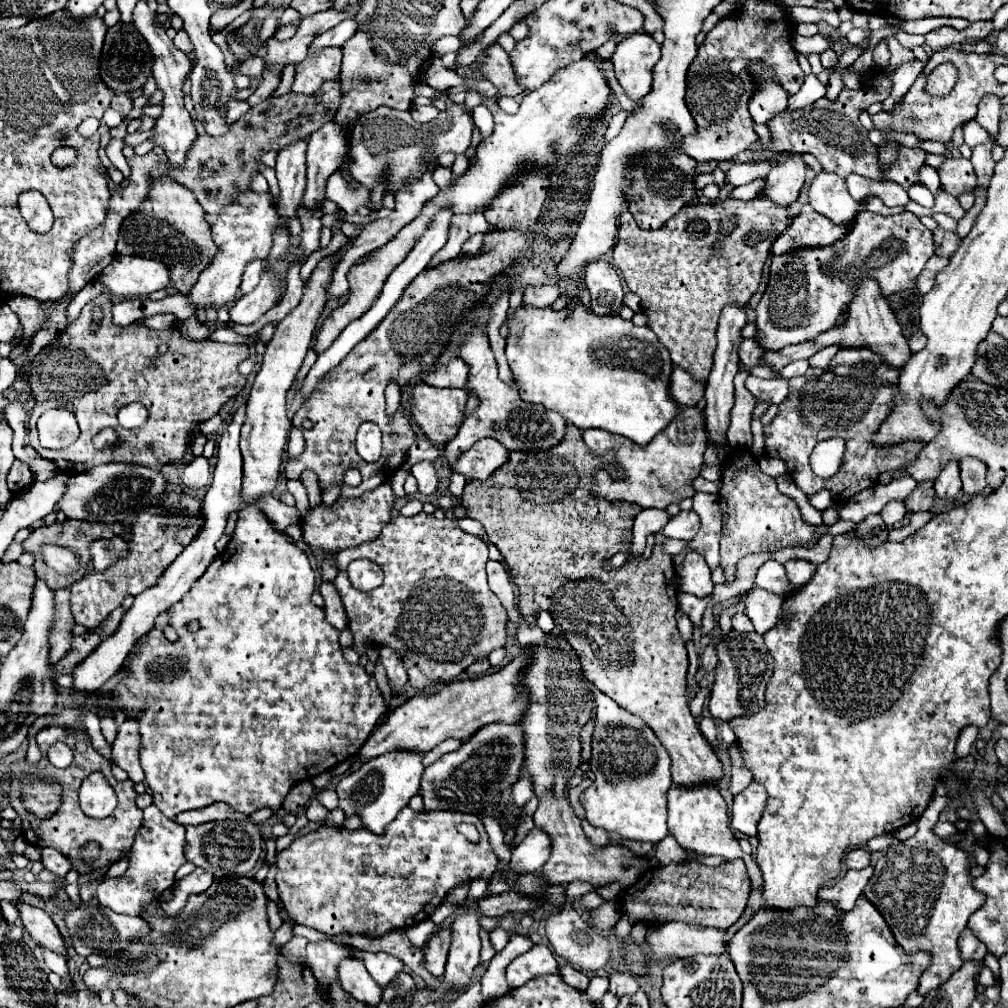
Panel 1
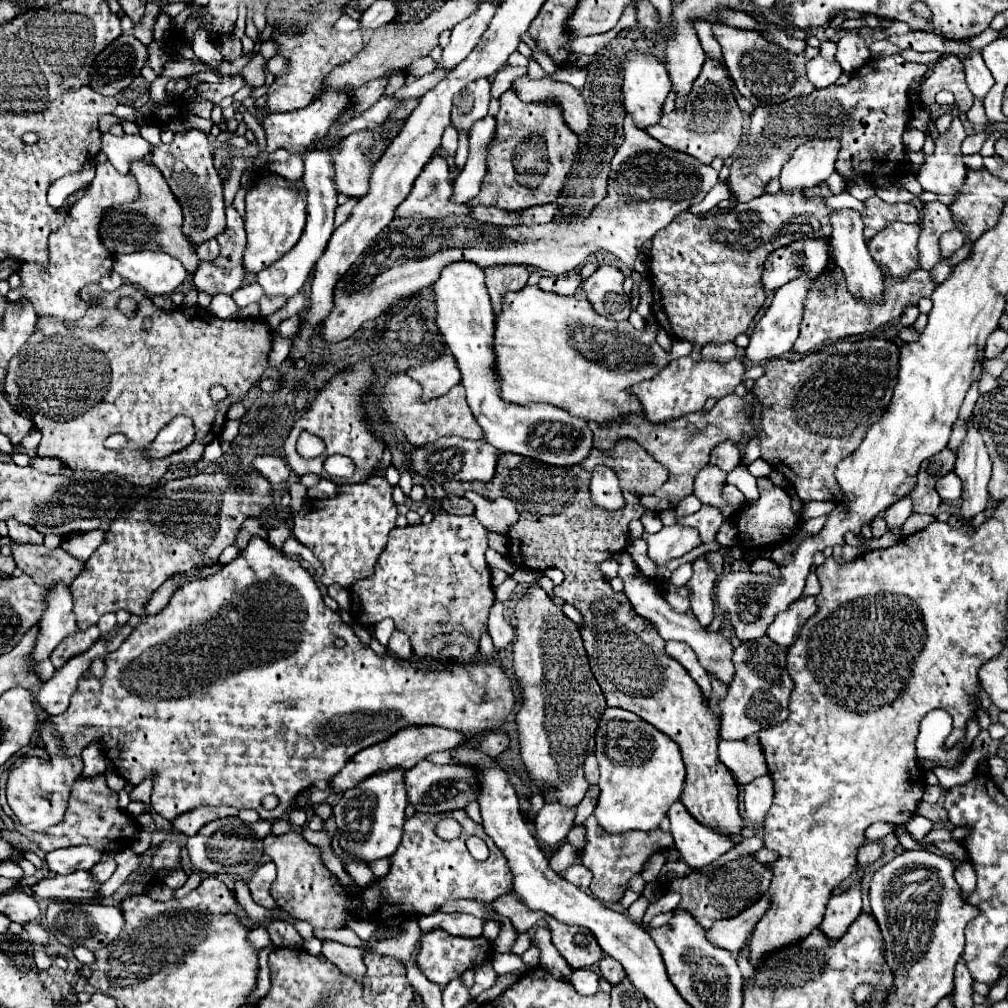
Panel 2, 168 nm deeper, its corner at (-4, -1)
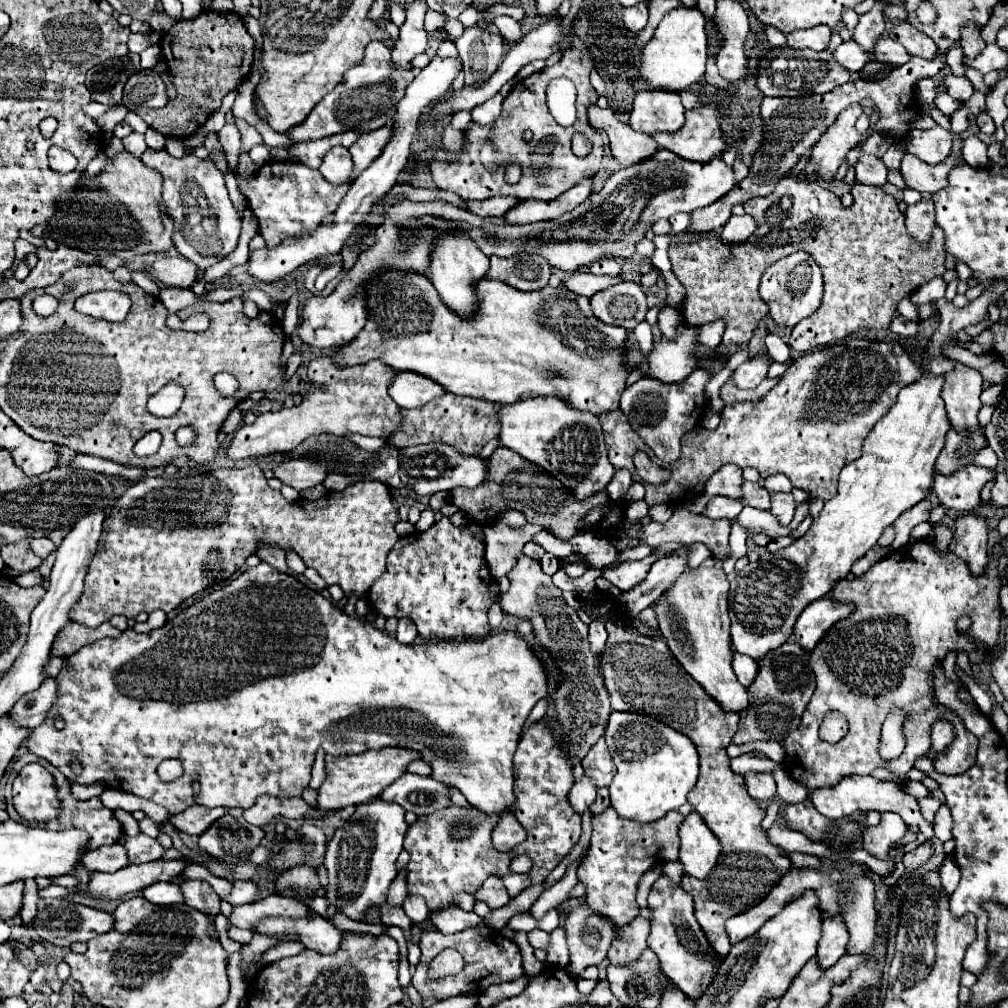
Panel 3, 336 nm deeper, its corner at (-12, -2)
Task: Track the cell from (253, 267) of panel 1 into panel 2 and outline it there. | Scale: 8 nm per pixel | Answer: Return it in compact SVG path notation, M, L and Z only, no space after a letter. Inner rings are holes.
M250 283L250 285L240 287L236 293L232 293L232 299L236 301L238 307L246 307L250 303L256 303L262 295L264 295L264 291L258 287L258 283Z

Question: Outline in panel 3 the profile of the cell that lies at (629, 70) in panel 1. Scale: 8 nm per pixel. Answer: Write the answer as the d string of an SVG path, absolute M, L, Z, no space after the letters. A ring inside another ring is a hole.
M640 90L630 112L630 126L636 132L674 132L684 124L684 106L678 92Z

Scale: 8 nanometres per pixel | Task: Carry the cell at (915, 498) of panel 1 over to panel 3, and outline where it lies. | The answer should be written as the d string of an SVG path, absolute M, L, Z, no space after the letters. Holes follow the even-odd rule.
M954 428L946 436L944 450L940 452L934 472L950 474L952 470L972 464L976 452L984 446L984 430L978 432L956 432Z

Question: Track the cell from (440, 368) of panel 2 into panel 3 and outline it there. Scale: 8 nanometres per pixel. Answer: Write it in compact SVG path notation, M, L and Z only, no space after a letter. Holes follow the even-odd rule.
M412 372L396 374L388 392L394 398L394 402L402 408L420 408L432 398L446 394L446 390L442 386L436 386L436 382L432 382L430 378Z

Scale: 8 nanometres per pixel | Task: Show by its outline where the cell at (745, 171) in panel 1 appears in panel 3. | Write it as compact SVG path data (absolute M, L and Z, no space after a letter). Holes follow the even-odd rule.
M676 214L676 216L670 218L670 224L672 224L672 230L674 230L676 234L686 232L688 226L690 226L690 214Z

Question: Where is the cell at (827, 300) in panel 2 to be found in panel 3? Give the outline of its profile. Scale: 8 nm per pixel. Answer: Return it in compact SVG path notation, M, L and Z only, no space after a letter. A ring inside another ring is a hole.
M784 178L778 182L776 190L770 196L752 198L746 202L746 214L750 214L758 224L748 242L730 244L724 242L720 236L716 238L702 236L696 242L670 244L668 256L672 262L672 270L686 290L686 296L680 304L680 314L684 318L684 324L702 326L706 322L724 320L726 330L722 336L722 348L732 352L746 346L754 330L768 312L768 304L762 302L758 294L762 272L776 260L796 250L808 250L808 254L812 254L824 270L824 298L816 314L802 319L792 328L790 347L796 352L814 352L816 348L830 346L858 330L874 330L874 332L888 330L892 318L898 316L900 300L910 296L916 288L920 288L934 276L942 276L946 272L944 232L937 225L937 233L933 233L928 250L924 250L906 234L904 214L898 210L894 196L886 194L882 188L864 184L856 184L852 194L854 194L854 204L850 208L844 208L840 198L834 196L834 192L822 188L818 182L808 182L808 180L796 182L794 178Z

